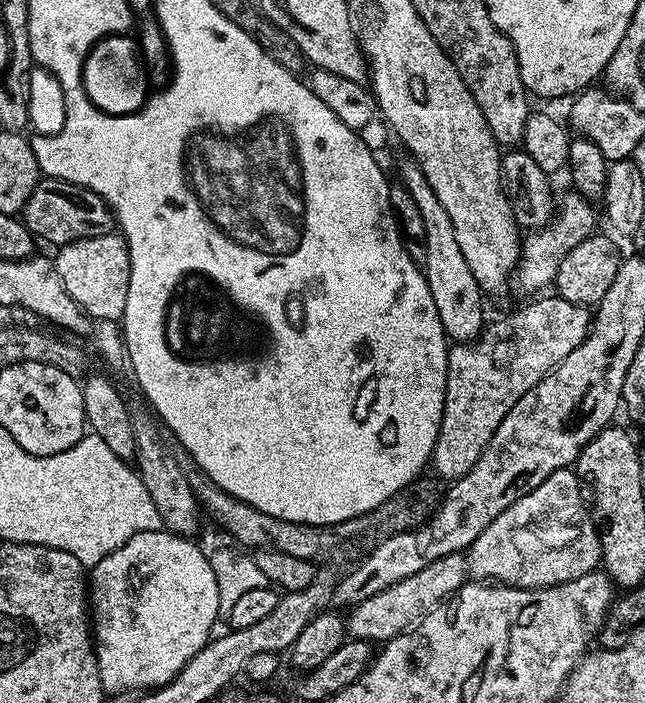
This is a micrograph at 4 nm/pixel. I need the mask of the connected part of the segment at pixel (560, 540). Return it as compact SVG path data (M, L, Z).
M571 467L555 470L536 489L530 490L524 497L518 498L504 513L499 514L498 518L494 518L494 520L478 534L477 540L472 543L471 547L467 549L466 559L468 561L469 577L476 582L495 582L501 586L510 588L553 588L556 584L577 580L578 578L582 578L582 574L590 574L591 572L597 571L602 564L600 559L600 533L589 505L587 508L587 506L584 505L583 498L580 497L579 479L581 480L581 477L577 475Z

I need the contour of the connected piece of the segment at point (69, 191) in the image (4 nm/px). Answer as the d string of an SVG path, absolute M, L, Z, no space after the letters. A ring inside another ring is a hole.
M42 178L34 186L30 198L24 204L22 219L33 236L55 246L78 242L82 238L94 238L114 228L114 213L109 201L103 200L89 188L51 178Z

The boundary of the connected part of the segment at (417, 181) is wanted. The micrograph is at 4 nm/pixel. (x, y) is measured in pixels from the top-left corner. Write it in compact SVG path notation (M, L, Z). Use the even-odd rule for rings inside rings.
M407 159L400 164L399 183L414 198L414 202L418 205L418 211L422 214L423 241L426 246L426 258L422 261L422 271L424 277L428 279L430 294L434 294L434 306L438 306L438 318L442 318L442 326L449 341L467 342L475 340L486 327L486 319L484 320L485 293L481 292L480 283L474 278L474 270L470 270L465 256L462 255L462 246L458 246L458 234L454 230L454 222L450 222L450 214L446 214L442 202L438 202L438 194L434 194L430 182L426 182L426 174L417 166L415 159Z

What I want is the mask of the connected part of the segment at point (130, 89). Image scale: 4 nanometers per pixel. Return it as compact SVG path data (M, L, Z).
M136 30L130 31L129 36L113 34L99 40L88 51L88 56L82 65L86 98L90 98L95 108L109 112L112 116L130 116L141 112L146 102L162 90L152 80L152 76L142 38Z

